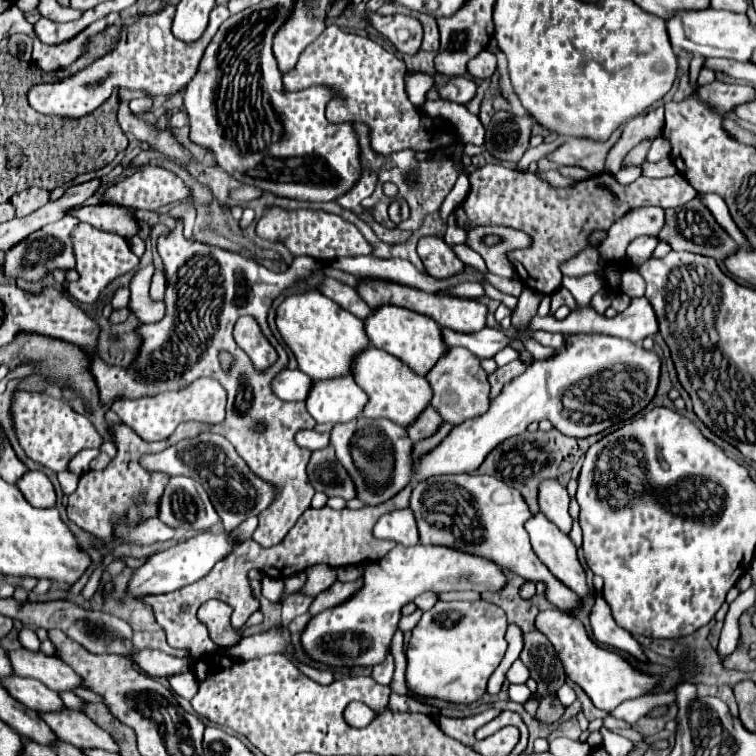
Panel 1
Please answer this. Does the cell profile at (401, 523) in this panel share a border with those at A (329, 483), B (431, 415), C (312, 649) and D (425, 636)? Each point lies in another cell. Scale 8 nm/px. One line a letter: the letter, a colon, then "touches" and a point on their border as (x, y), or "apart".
A: apart
B: apart
C: touches (407, 546)
D: apart

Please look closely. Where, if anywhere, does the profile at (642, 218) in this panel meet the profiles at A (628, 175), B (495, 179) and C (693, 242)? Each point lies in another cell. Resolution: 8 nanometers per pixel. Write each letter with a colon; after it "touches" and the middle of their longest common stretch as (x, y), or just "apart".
A: apart
B: touches (633, 209)
C: touches (664, 222)

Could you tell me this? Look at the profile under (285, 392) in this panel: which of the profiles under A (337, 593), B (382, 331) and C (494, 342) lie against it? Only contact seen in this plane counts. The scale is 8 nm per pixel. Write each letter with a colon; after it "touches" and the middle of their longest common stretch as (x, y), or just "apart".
A: apart
B: apart
C: apart

